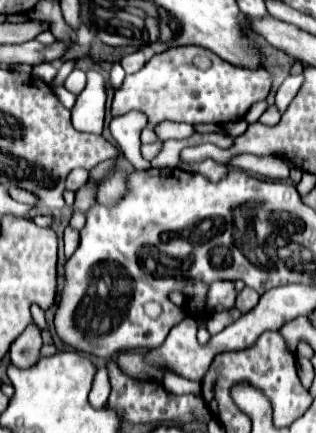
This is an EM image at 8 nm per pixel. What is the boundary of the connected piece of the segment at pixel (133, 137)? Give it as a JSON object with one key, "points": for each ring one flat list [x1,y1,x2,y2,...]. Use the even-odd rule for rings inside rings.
{"points":[[130,110,128,114,112,118,110,130,116,140,116,144,122,148,124,158,136,168,136,170,148,170,150,162,146,162,140,156,140,132,148,126,148,116,140,114,136,110]]}

